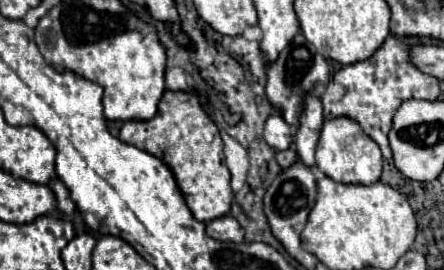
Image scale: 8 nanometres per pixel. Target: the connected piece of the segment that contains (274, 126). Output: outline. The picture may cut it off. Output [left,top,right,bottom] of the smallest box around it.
[263,115,293,151]

